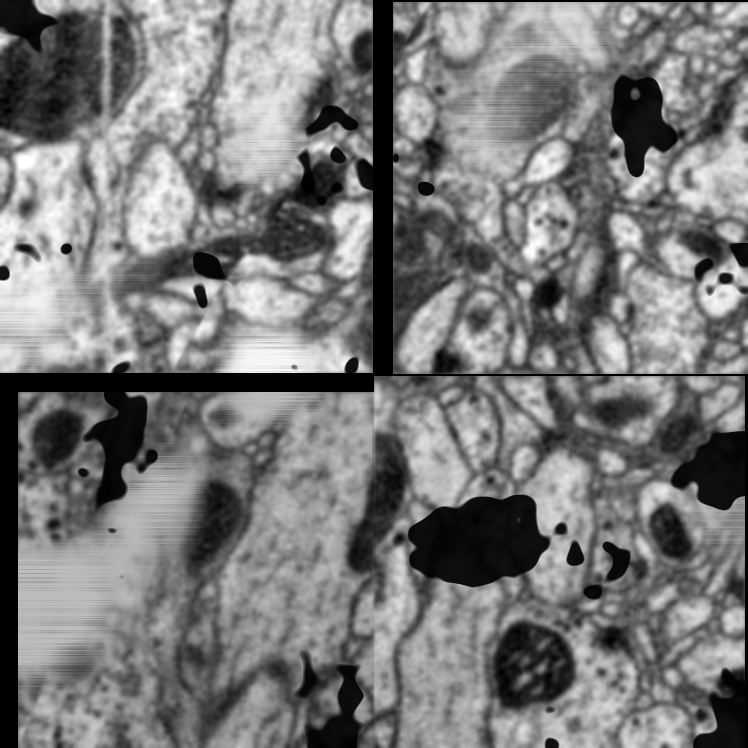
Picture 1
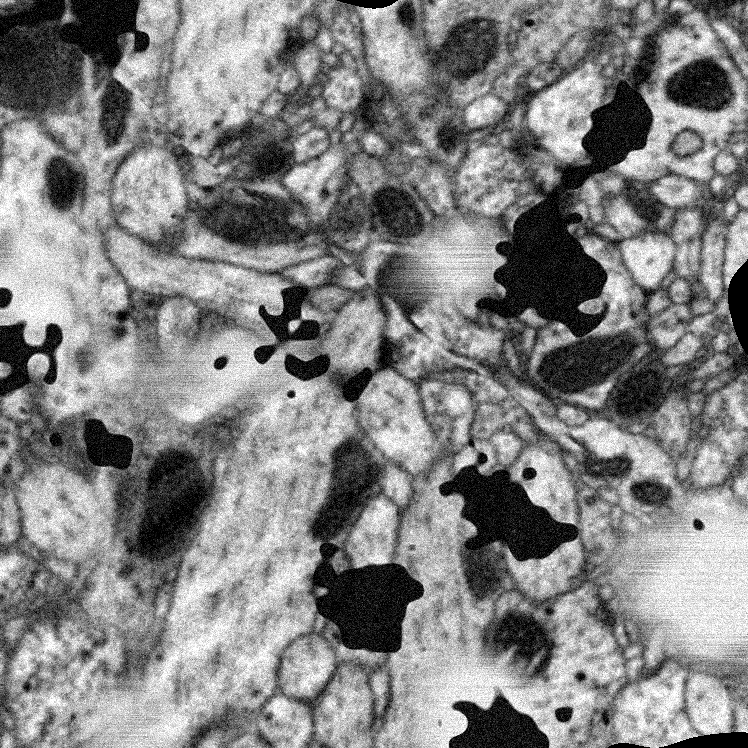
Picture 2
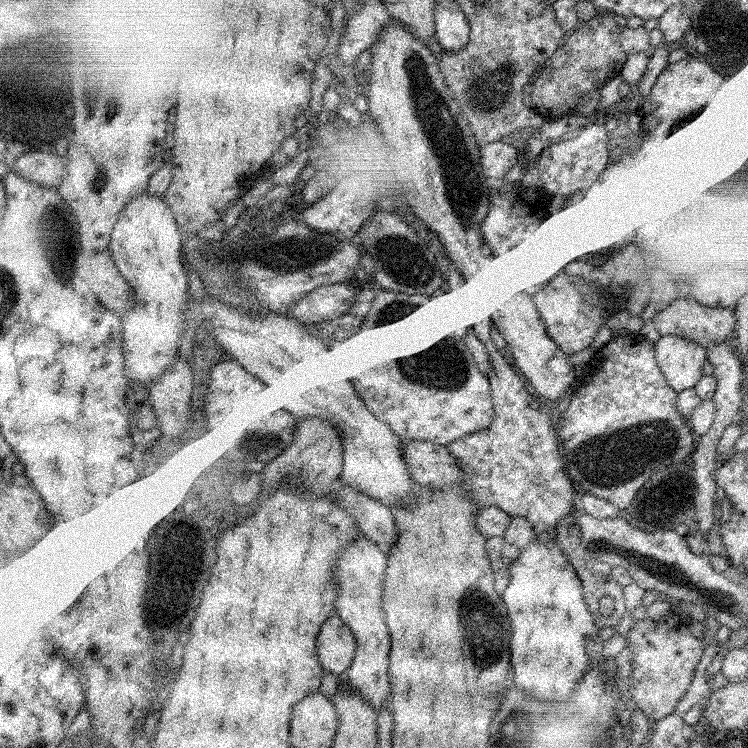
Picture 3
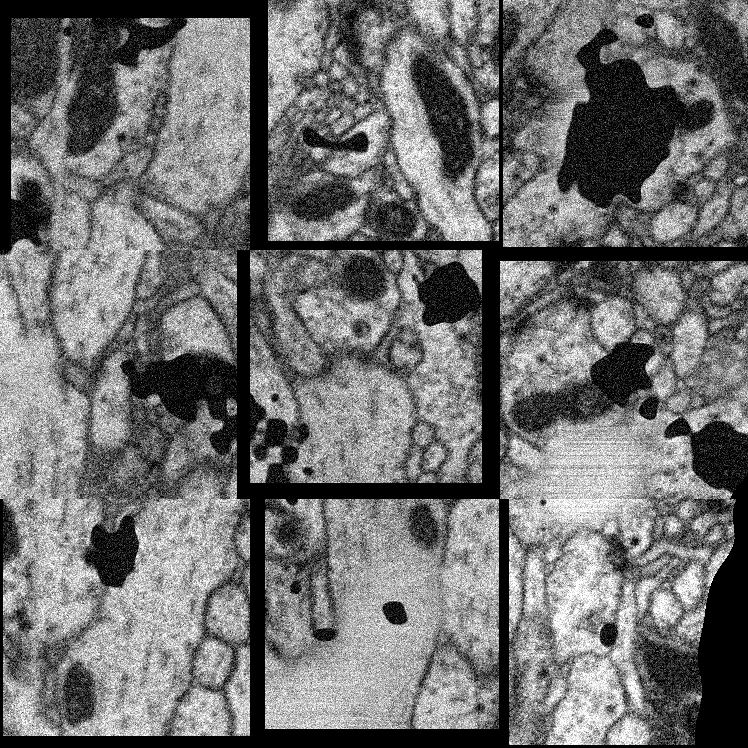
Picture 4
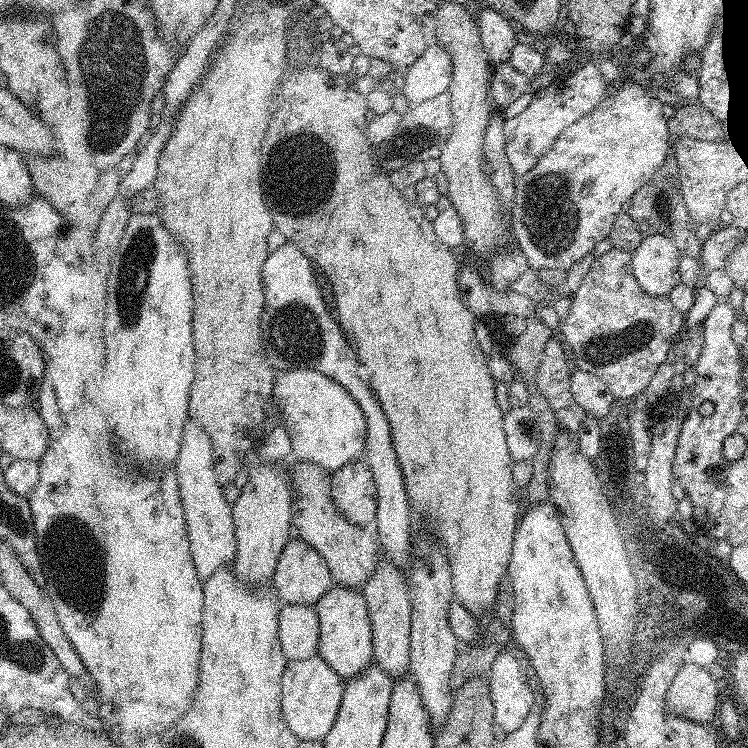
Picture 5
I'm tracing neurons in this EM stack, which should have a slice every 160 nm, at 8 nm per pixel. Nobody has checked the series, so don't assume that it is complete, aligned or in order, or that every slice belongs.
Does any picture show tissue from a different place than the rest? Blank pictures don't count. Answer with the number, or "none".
none

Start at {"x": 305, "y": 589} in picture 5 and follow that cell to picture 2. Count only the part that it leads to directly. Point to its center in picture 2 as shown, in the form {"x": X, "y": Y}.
{"x": 310, "y": 663}

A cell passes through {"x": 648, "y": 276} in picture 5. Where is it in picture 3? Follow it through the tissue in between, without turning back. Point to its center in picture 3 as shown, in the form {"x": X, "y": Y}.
{"x": 682, "y": 360}

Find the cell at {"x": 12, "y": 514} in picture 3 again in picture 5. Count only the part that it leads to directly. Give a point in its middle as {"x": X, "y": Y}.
{"x": 20, "y": 431}

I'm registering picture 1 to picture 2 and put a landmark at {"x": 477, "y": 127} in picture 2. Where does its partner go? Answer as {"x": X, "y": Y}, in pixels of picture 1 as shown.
{"x": 551, "y": 166}

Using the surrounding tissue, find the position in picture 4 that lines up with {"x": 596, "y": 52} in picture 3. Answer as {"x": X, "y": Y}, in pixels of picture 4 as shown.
{"x": 583, "y": 31}

